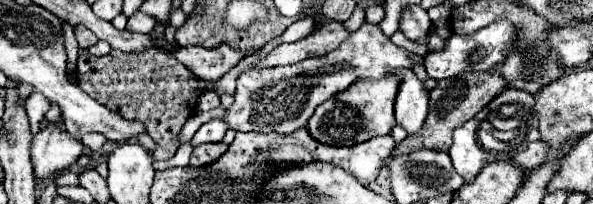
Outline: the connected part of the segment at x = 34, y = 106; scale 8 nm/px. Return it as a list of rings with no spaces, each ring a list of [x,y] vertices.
[[[32,93],[26,101],[26,113],[28,113],[28,121],[30,121],[30,131],[32,135],[36,135],[40,131],[40,121],[44,119],[46,111],[50,109],[50,99],[46,99],[42,93]]]

